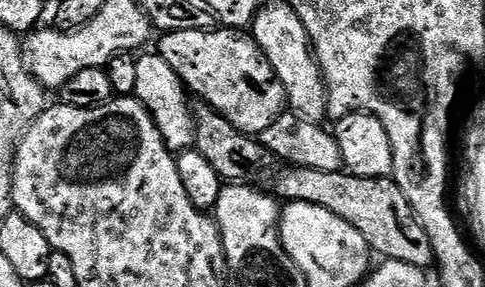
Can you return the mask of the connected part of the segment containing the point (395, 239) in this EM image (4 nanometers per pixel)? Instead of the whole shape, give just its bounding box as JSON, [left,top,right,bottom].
[270,166,433,268]

